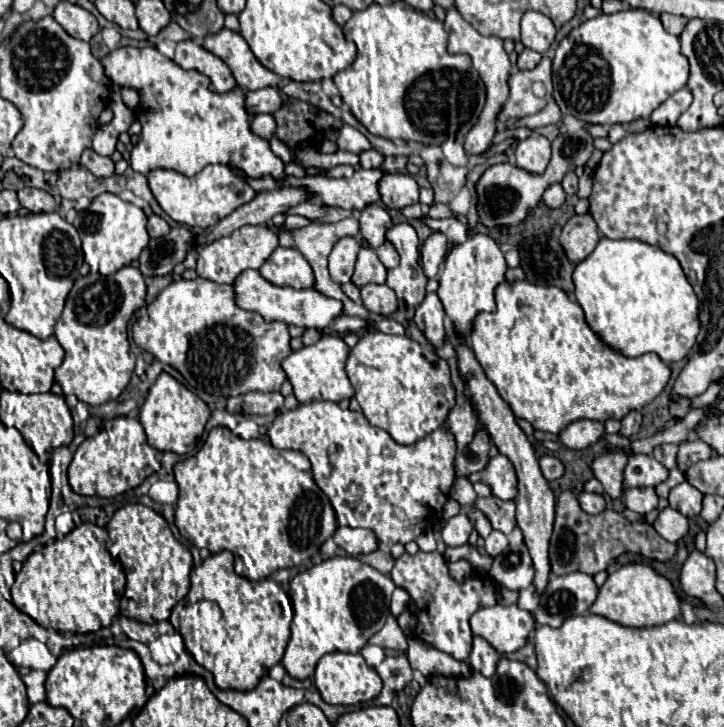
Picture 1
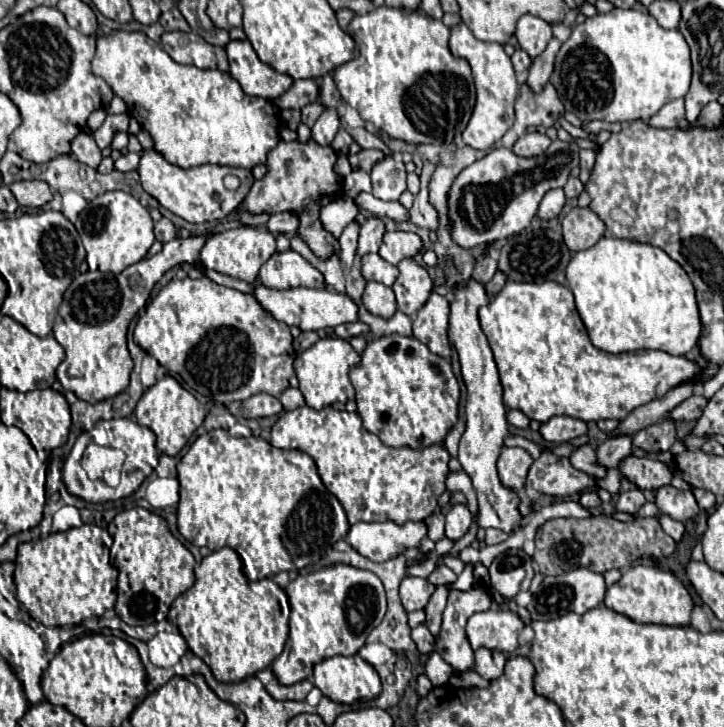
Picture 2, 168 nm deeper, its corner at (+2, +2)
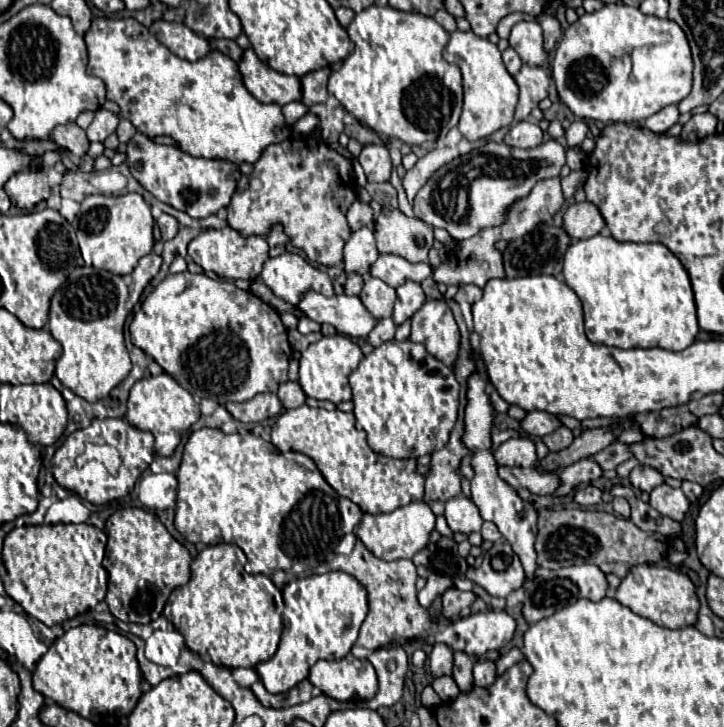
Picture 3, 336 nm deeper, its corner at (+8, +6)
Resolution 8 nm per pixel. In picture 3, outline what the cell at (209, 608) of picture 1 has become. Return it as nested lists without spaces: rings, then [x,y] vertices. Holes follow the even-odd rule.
[[[225,542],[207,546],[203,552],[199,552],[191,564],[191,580],[171,592],[162,613],[183,634],[189,650],[199,656],[207,656],[215,666],[225,668],[253,668],[259,662],[269,660],[277,650],[283,630],[282,612],[285,604],[281,590],[265,575],[247,574],[238,560],[239,554],[243,557],[240,548]]]

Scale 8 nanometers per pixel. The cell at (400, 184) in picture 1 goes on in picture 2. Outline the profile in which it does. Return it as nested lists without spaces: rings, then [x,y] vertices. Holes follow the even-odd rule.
[[[387,154],[377,166],[371,170],[373,196],[381,200],[397,200],[401,192],[407,188],[405,184],[405,164]]]

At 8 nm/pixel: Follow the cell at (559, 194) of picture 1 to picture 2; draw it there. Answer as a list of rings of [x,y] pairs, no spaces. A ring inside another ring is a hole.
[[[563,188],[549,190],[549,194],[545,194],[545,198],[541,200],[541,206],[539,206],[537,216],[539,216],[541,220],[557,218],[563,206],[565,206],[565,194],[563,194]]]

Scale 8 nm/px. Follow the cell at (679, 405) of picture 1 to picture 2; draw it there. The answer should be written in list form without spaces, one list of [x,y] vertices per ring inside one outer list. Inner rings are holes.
[[[693,394],[689,396],[685,402],[681,402],[673,412],[671,412],[671,418],[675,422],[679,420],[685,420],[685,422],[693,422],[701,416],[701,410],[707,406],[707,398],[701,396],[701,394]]]

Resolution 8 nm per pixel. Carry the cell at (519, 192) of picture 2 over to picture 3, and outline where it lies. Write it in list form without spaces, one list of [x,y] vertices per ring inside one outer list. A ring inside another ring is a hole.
[[[547,140],[529,150],[487,142],[483,148],[459,156],[439,168],[417,192],[413,210],[423,222],[447,230],[451,238],[461,242],[485,228],[501,226],[507,220],[511,206],[525,198],[539,180],[557,178],[563,164],[565,148],[557,140]]]

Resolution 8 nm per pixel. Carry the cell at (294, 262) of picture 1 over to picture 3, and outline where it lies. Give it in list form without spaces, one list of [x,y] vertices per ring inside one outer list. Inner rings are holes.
[[[283,252],[275,258],[269,258],[263,264],[259,278],[277,298],[283,298],[289,304],[299,302],[307,290],[315,290],[327,296],[333,294],[329,276],[293,252]]]

